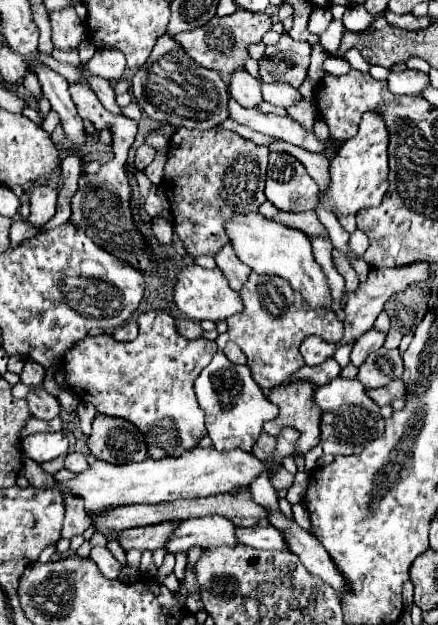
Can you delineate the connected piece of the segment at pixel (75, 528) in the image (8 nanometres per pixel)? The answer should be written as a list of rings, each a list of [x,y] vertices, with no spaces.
[[[62,488],[62,494],[66,494],[66,518],[64,518],[64,528],[62,528],[62,538],[72,538],[76,534],[82,534],[88,526],[92,526],[90,518],[84,512],[82,498],[72,498],[66,488]]]

